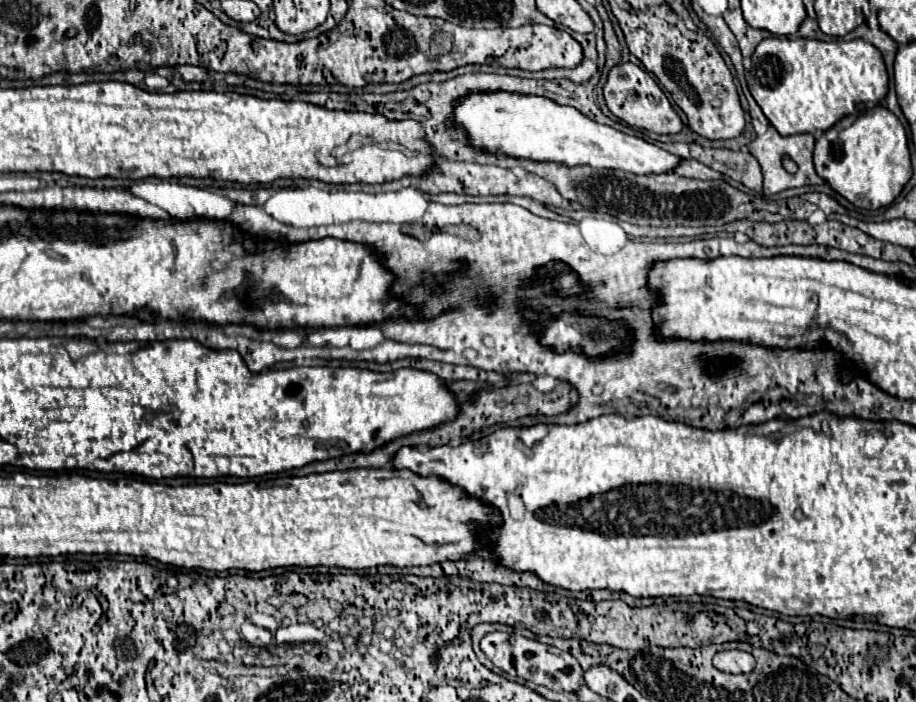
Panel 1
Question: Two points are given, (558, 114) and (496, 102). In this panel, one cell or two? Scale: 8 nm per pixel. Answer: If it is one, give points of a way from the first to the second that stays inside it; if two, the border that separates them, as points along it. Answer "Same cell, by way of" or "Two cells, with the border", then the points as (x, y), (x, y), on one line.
Same cell, by way of (527, 116)

